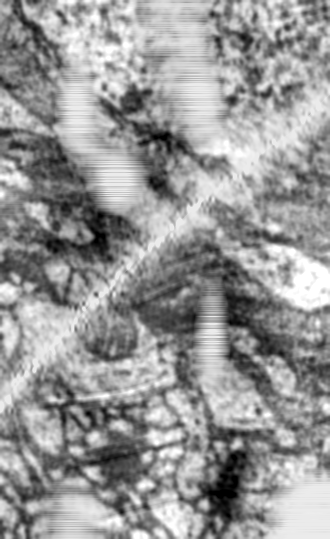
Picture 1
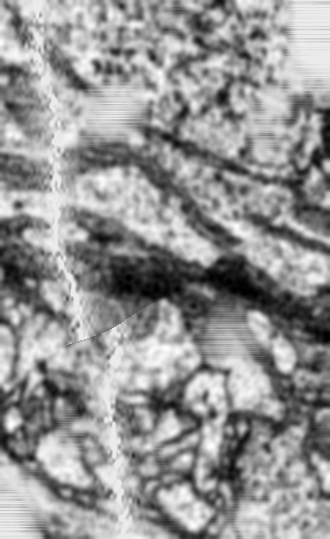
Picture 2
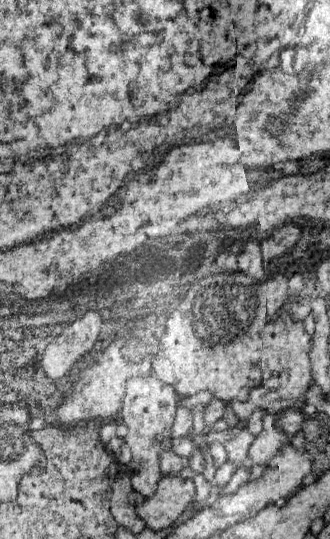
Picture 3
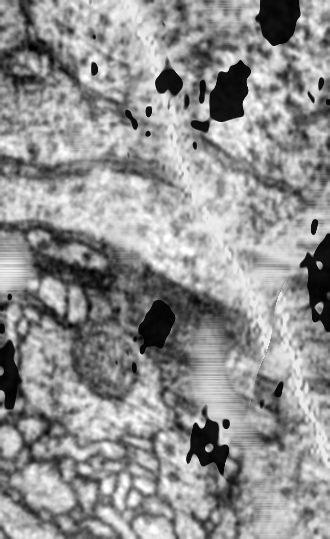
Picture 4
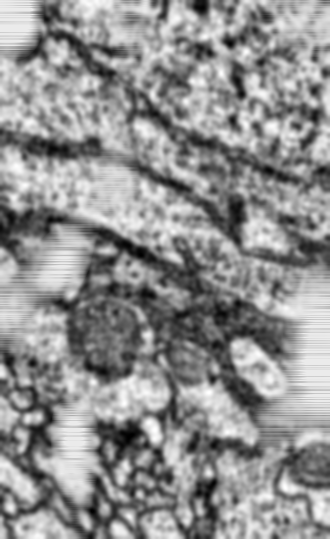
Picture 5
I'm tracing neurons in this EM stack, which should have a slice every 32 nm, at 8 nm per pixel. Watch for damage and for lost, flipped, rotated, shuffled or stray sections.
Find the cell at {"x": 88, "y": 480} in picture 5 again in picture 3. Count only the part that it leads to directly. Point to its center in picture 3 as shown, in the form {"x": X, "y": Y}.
{"x": 285, "y": 470}

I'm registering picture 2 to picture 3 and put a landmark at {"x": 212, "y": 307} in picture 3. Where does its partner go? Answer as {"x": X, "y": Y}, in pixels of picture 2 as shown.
{"x": 98, "y": 326}

